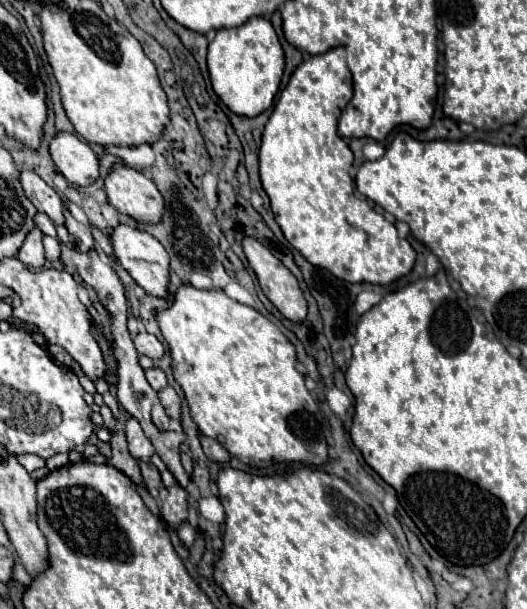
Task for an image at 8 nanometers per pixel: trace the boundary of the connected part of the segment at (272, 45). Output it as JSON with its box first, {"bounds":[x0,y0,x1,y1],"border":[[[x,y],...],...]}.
{"bounds":[208,16,284,118],"border":[[[256,16],[238,28],[218,30],[214,42],[208,46],[208,72],[210,72],[212,90],[216,92],[220,102],[238,116],[254,118],[274,104],[274,96],[278,94],[278,88],[280,88],[282,70],[284,70],[284,52],[268,18]]]}

